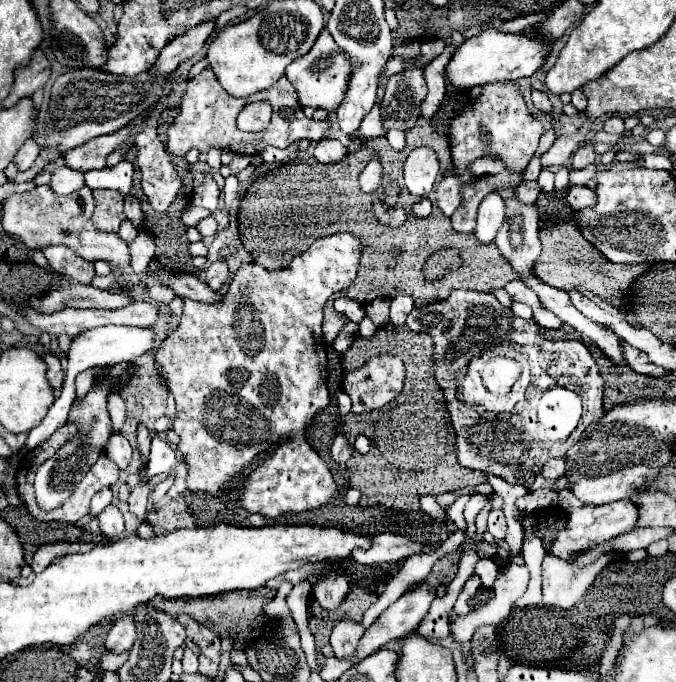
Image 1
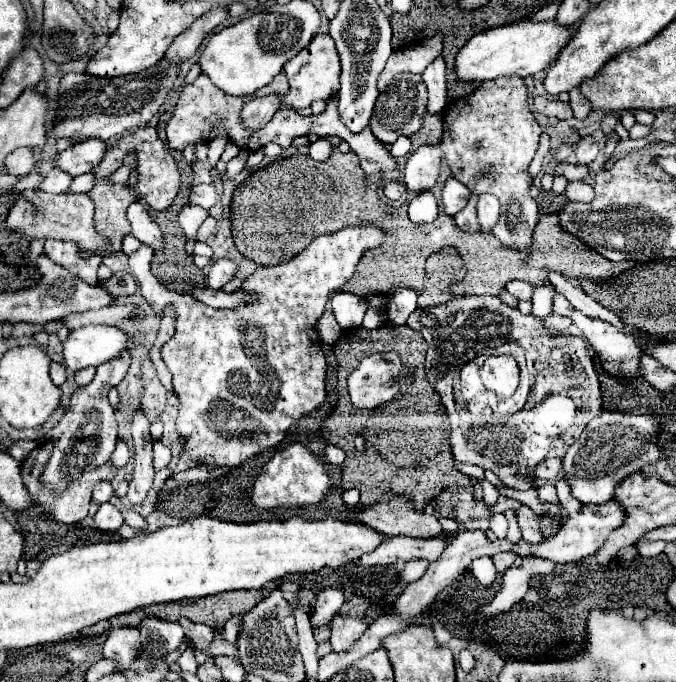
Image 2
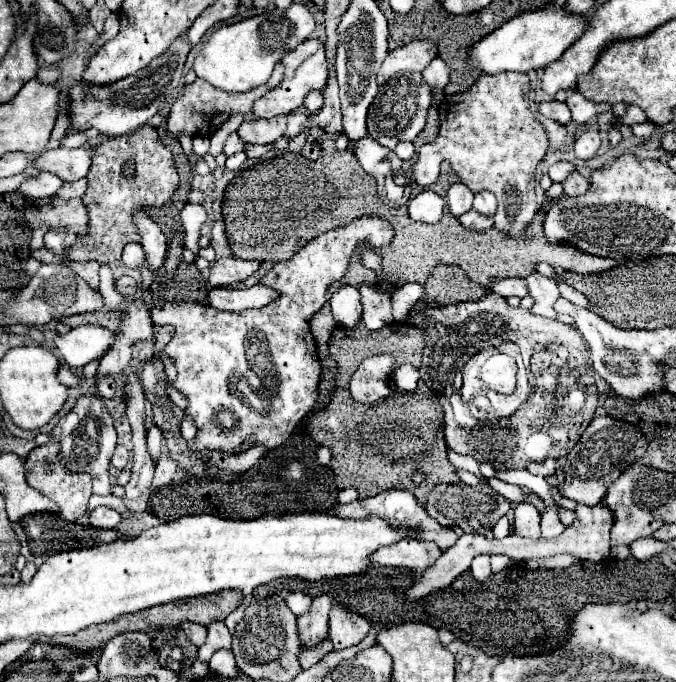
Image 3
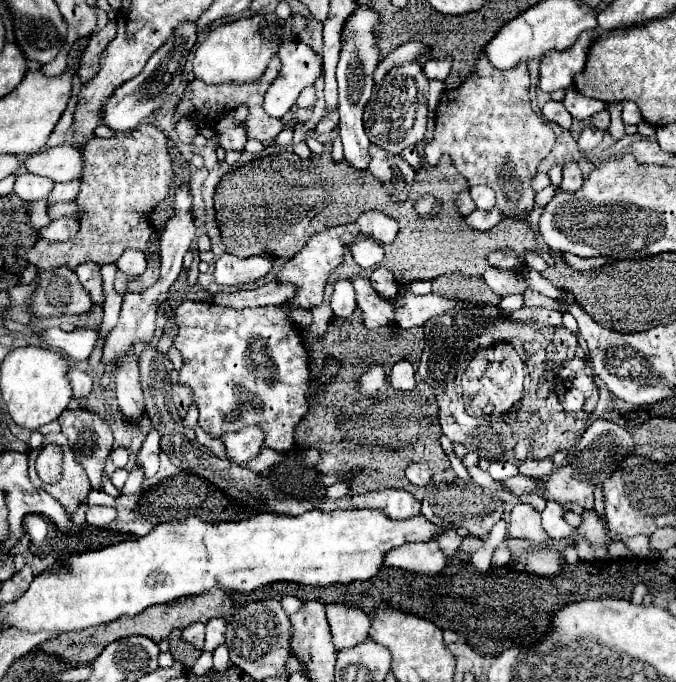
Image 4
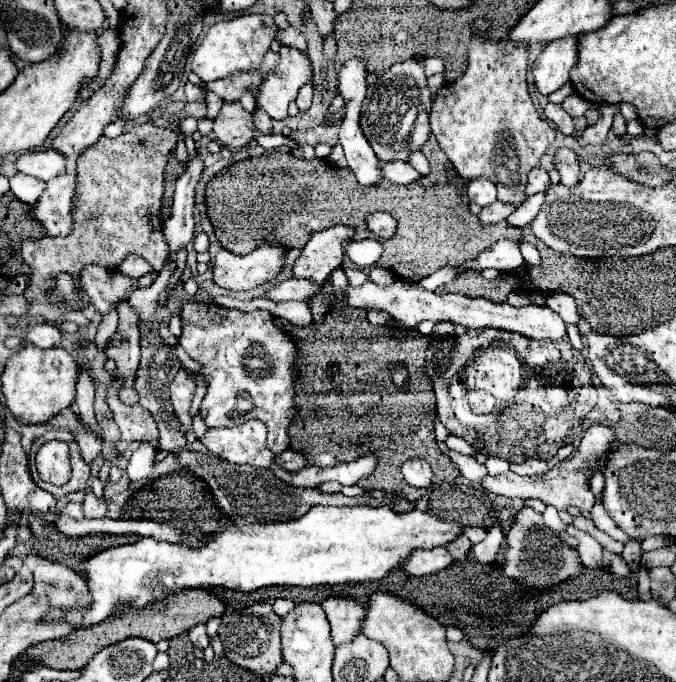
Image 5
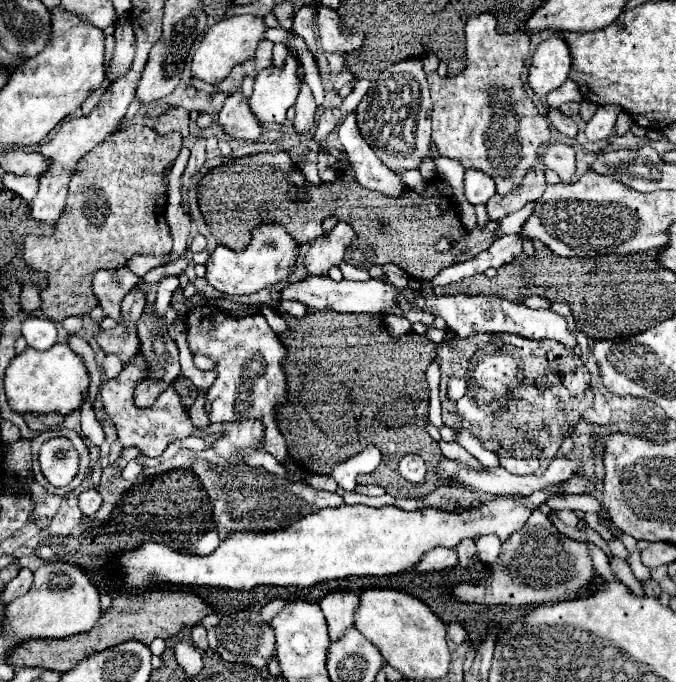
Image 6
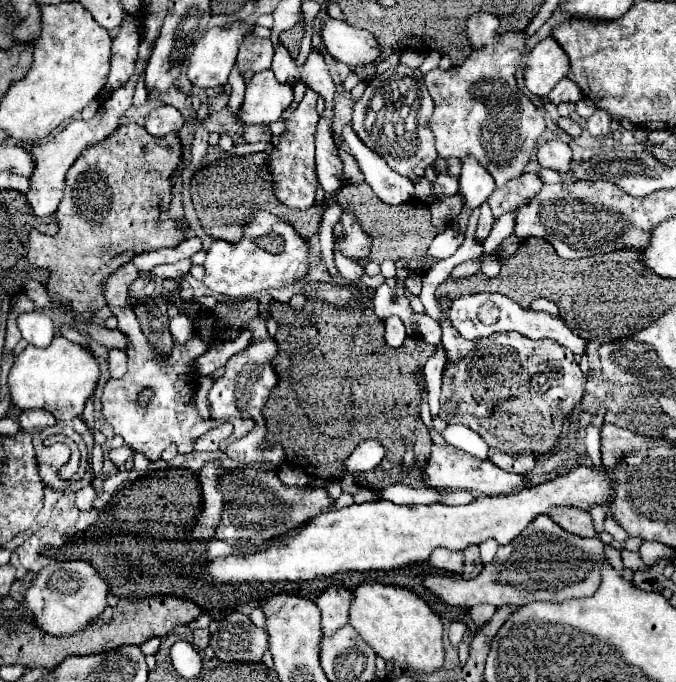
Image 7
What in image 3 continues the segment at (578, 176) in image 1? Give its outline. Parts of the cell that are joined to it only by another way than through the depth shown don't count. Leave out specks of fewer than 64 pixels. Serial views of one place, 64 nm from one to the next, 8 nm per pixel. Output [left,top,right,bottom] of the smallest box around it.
[548,162,578,182]

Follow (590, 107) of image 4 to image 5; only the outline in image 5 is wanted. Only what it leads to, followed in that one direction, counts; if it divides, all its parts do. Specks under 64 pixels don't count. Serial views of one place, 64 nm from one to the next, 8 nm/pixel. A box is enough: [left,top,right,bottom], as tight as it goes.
[562,92,600,118]

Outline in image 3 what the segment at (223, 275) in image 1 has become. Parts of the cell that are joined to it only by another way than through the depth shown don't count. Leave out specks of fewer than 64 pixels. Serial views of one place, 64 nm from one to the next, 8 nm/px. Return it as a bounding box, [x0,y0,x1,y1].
[208,258,260,288]

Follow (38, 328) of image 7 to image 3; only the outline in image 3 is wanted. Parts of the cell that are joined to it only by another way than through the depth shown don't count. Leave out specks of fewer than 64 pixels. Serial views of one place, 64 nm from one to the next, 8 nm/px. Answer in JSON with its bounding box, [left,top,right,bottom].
[56,326,116,370]

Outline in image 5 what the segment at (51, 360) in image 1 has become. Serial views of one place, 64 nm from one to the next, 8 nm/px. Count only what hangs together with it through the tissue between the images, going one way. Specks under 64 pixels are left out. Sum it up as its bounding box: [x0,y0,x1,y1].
[76,372,100,430]

